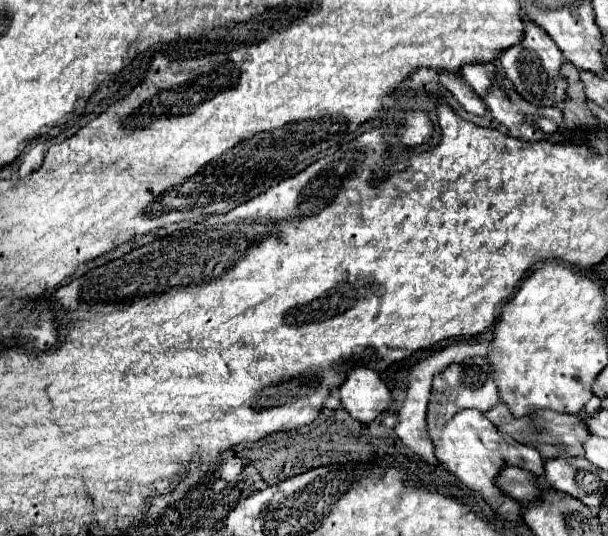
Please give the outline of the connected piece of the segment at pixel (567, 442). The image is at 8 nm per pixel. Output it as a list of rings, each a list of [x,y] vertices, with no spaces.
[[[498,402],[494,408],[490,408],[486,414],[484,414],[498,430],[498,434],[506,434],[510,438],[514,438],[516,442],[520,444],[526,444],[526,446],[534,446],[542,458],[556,458],[556,456],[584,456],[584,450],[582,450],[582,440],[586,438],[588,430],[586,426],[582,424],[582,420],[578,420],[578,416],[574,414],[560,414],[560,412],[554,412],[554,410],[532,410],[530,414],[526,416],[520,416],[520,418],[514,418],[510,414],[510,410],[506,408],[506,404]]]

